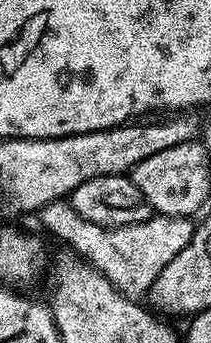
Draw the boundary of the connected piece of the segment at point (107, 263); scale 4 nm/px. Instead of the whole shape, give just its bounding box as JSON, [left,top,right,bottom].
[39,199,187,299]

